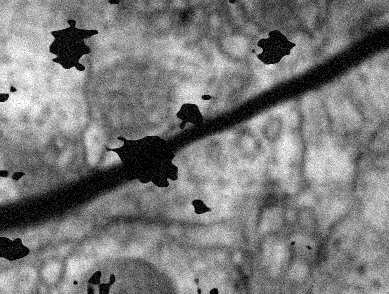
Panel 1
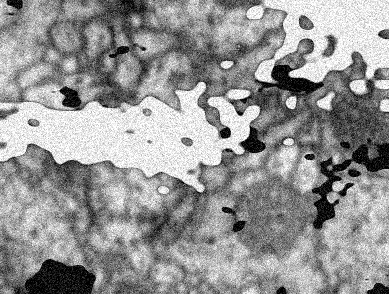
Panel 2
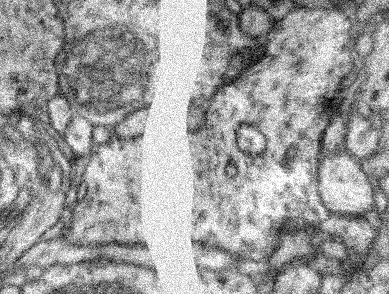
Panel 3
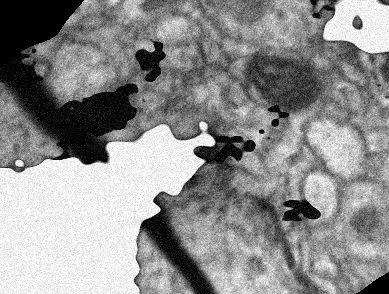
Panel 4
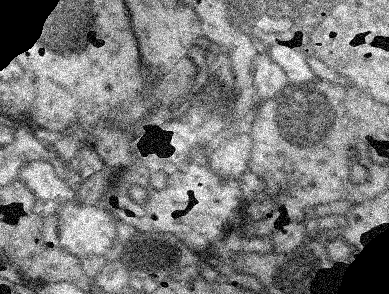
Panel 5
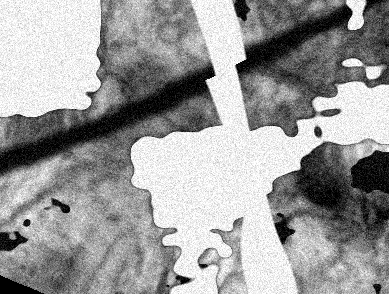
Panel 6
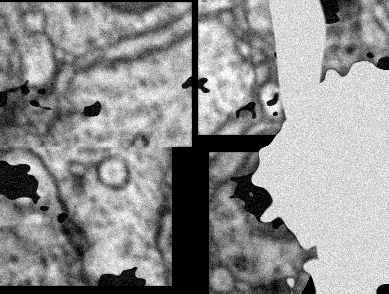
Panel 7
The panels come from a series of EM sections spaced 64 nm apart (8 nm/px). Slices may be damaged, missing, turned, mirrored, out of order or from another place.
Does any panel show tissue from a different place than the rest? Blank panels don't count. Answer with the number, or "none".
none

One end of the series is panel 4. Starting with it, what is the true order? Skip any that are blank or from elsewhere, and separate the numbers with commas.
4, 6, 5, 2, 1, 3, 7

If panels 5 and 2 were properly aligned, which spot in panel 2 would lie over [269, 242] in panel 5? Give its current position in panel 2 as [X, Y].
[145, 258]

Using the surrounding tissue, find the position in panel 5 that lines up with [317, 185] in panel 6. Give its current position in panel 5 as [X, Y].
[139, 249]

